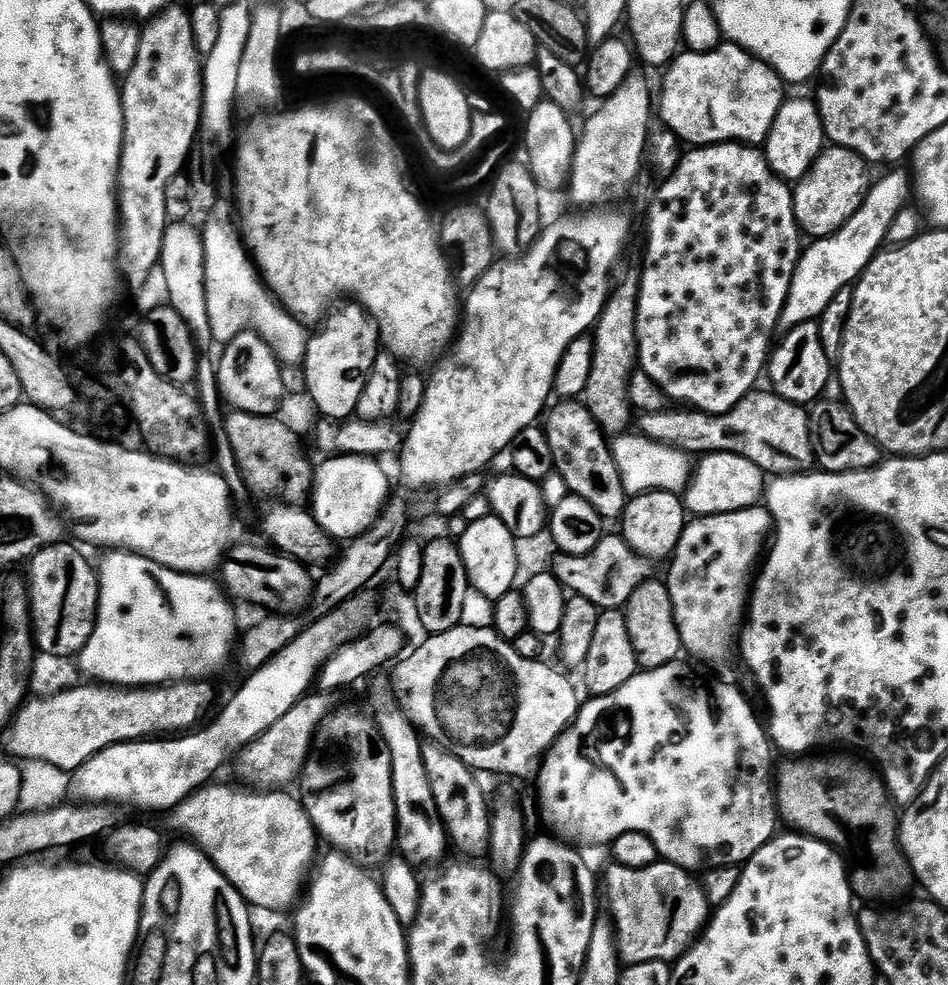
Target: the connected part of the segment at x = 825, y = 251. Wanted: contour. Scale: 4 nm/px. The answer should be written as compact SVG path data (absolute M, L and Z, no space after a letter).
M892 170L889 176L884 176L880 181L873 183L868 189L862 206L854 214L854 218L847 220L833 236L816 238L812 244L800 253L800 261L790 286L790 294L782 306L780 315L781 333L794 330L811 320L819 321L824 315L826 306L843 288L852 288L860 279L868 263L876 256L877 252L885 247L888 231L900 212L906 208L904 199L910 196L910 180L900 170Z

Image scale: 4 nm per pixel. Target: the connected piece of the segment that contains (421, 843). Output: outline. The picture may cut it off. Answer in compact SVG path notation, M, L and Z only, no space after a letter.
M388 712L388 716L384 716L384 728L380 732L388 732L386 742L390 750L392 785L394 786L397 849L401 857L413 869L423 872L428 868L436 867L445 856L446 848L448 850L447 832L444 825L437 820L433 792L423 760L426 748L425 745L420 745L422 740L417 729L410 721L400 720L400 716L396 716L396 712Z

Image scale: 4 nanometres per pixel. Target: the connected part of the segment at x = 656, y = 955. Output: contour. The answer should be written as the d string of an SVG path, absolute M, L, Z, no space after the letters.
M667 862L642 870L623 868L618 863L611 867L608 888L612 891L612 916L621 961L629 966L679 960L696 943L710 919L710 903L701 881L696 881L689 869Z

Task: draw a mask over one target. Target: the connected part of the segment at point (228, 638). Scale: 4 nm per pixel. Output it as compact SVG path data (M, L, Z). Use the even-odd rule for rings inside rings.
M112 550L107 553L108 556L101 564L98 564L98 575L100 583L100 605L97 610L96 628L93 630L93 636L89 644L79 652L78 668L86 677L93 676L93 681L103 682L108 686L164 686L169 682L200 682L206 677L212 676L228 658L232 650L232 639L238 635L236 624L236 613L233 605L228 605L224 601L225 593L221 585L215 584L212 578L207 578L202 574L189 574L186 572L175 572L158 562L154 562L145 556L139 556L137 552L125 552L123 550Z

